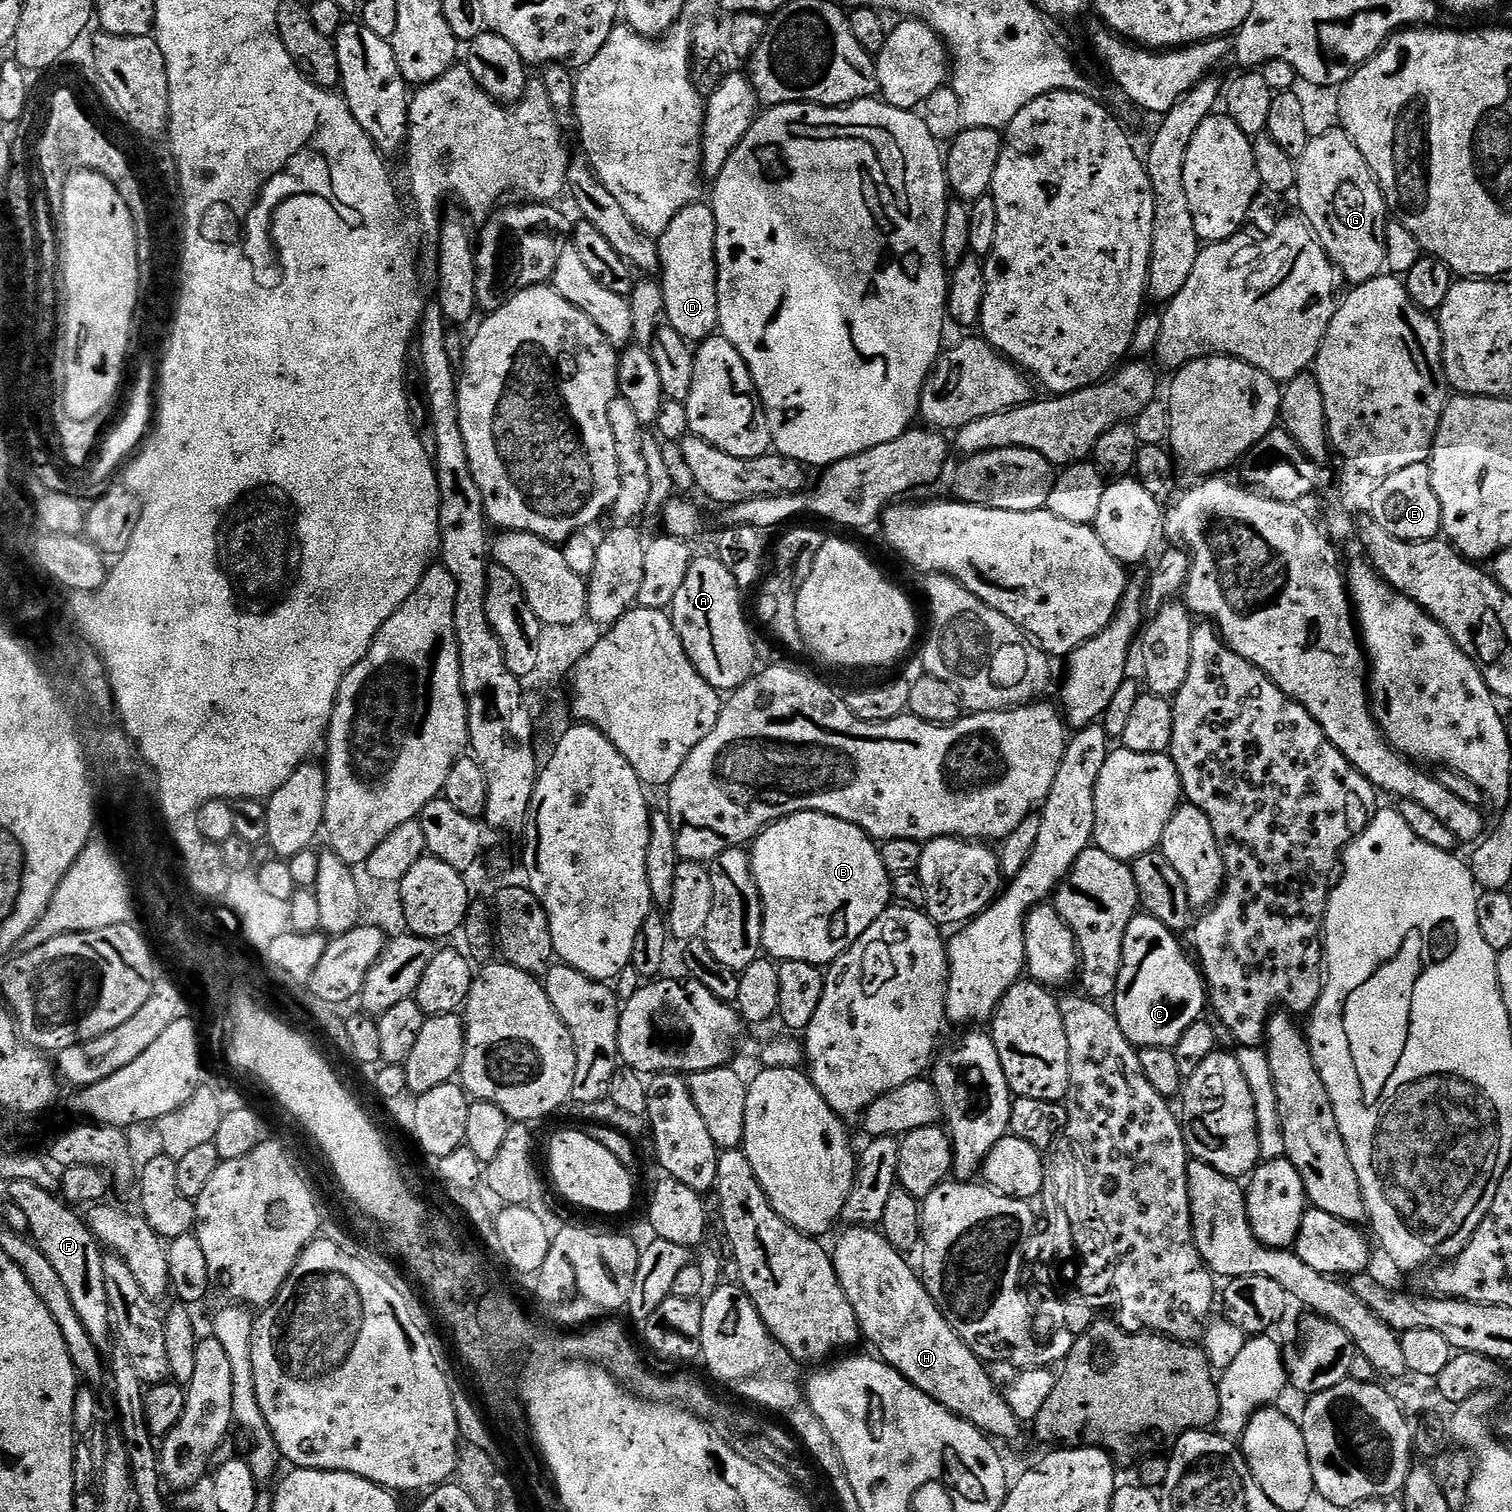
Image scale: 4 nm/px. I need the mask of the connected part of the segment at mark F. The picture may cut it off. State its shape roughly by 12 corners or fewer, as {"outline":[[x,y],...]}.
{"outline":[[32,1182],[7,1183],[88,1336],[112,1338],[103,1253],[87,1223]]}

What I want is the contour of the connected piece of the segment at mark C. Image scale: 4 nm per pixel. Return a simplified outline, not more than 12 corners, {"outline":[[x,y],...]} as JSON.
{"outline":[[1126,930],[1114,1011],[1137,1049],[1173,1049],[1205,1015],[1177,933]]}

